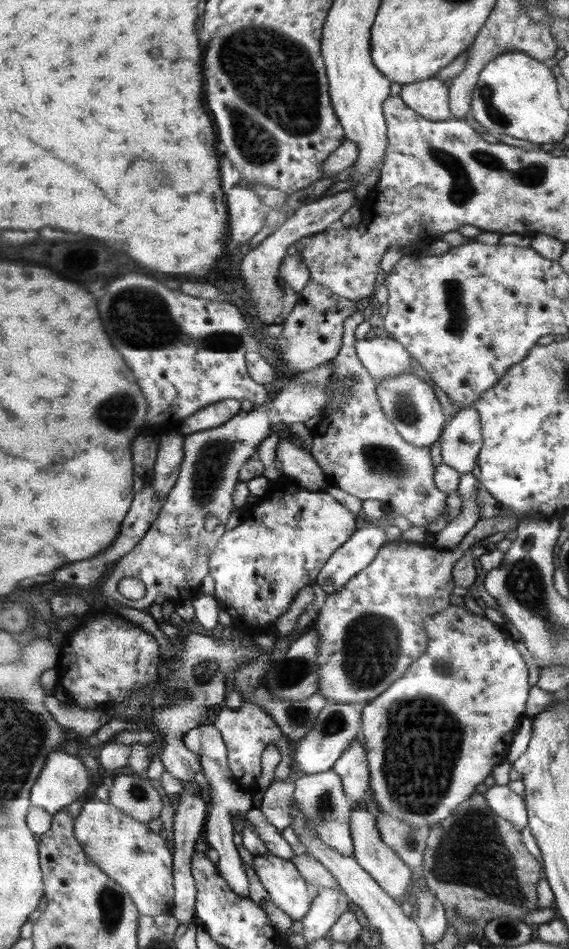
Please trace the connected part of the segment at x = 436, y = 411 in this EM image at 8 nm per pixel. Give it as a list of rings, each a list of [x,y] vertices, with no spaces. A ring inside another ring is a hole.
[[[412,372],[386,377],[375,385],[375,391],[386,418],[406,442],[430,448],[431,444],[439,440],[446,423],[444,409],[438,402],[434,389],[423,378]]]

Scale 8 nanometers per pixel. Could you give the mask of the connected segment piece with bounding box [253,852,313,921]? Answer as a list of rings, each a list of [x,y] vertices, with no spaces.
[[[272,853],[253,855],[253,868],[269,894],[269,900],[293,920],[302,920],[313,898],[295,864]]]

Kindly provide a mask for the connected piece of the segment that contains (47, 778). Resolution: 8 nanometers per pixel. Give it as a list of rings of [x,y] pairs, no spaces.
[[[63,749],[52,751],[32,785],[31,806],[54,816],[80,800],[88,784],[88,772],[77,755],[70,755]]]

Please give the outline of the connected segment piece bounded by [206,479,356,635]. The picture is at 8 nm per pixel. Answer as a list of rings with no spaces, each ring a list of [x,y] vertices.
[[[282,479],[272,494],[245,512],[245,518],[238,526],[225,530],[216,548],[208,554],[210,558],[206,564],[209,566],[209,575],[216,582],[214,596],[221,612],[226,616],[232,612],[230,616],[234,618],[234,624],[238,624],[244,631],[248,628],[248,632],[253,635],[261,631],[272,632],[276,620],[289,610],[298,592],[319,582],[320,570],[330,556],[350,539],[355,530],[355,514],[334,500],[333,496],[323,490],[311,491]]]

